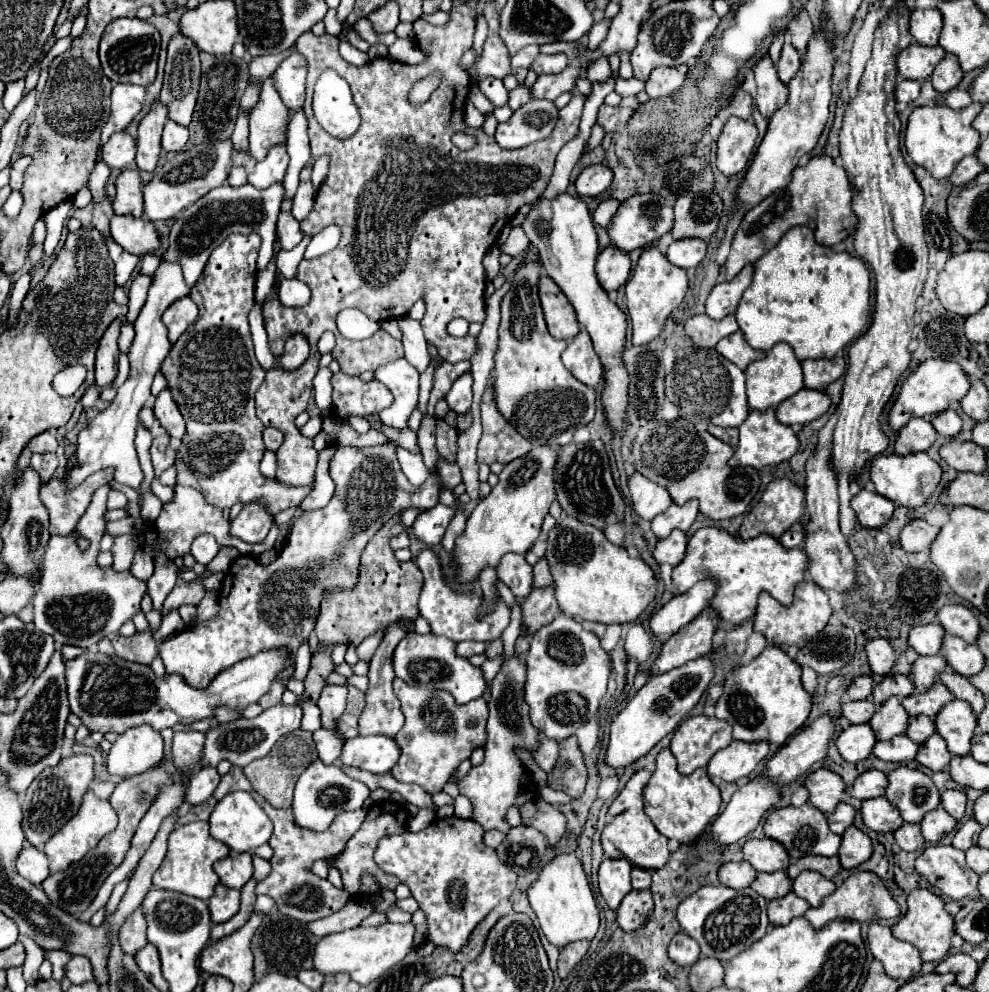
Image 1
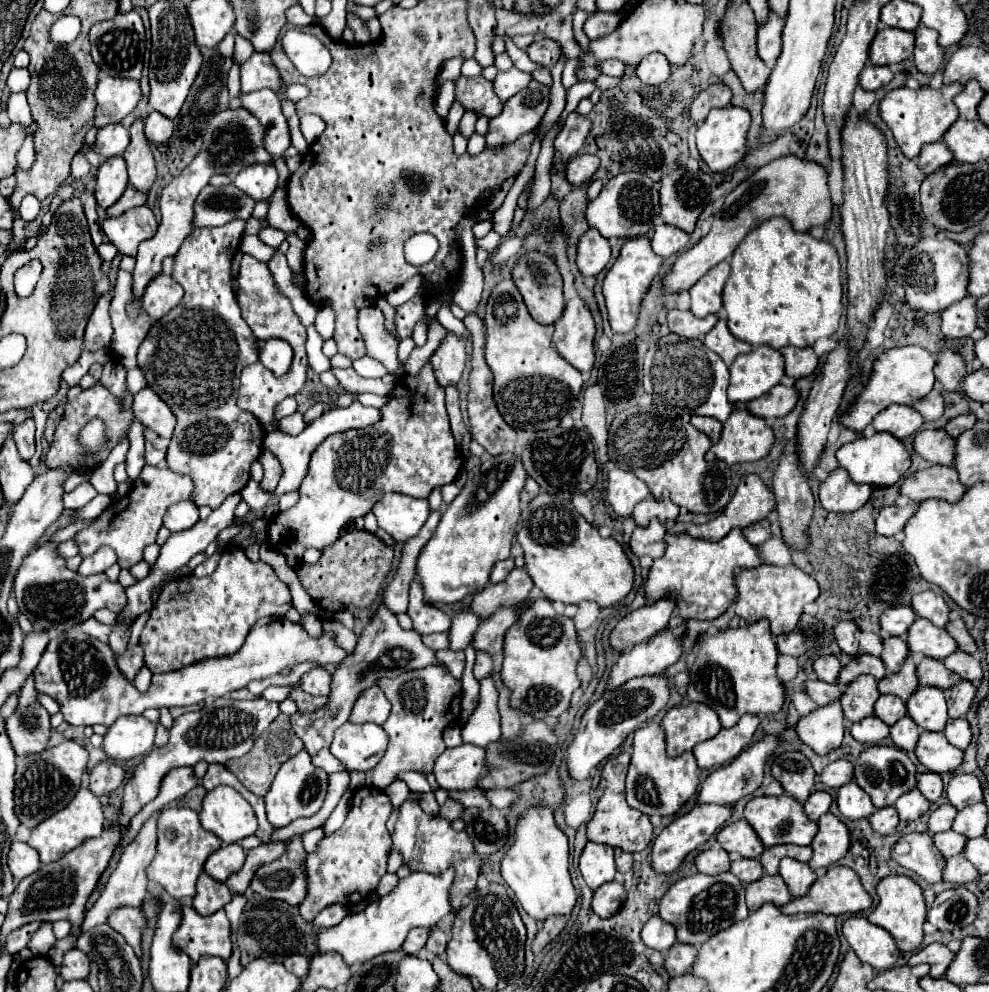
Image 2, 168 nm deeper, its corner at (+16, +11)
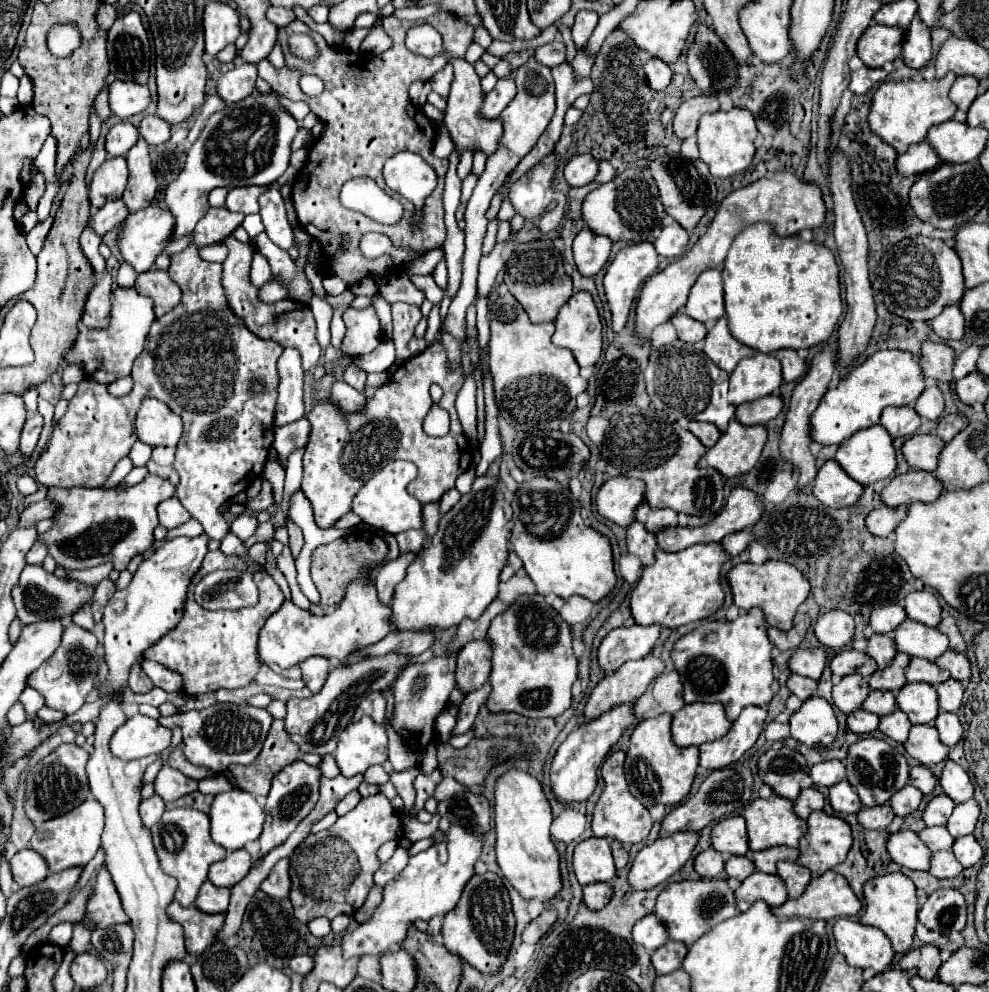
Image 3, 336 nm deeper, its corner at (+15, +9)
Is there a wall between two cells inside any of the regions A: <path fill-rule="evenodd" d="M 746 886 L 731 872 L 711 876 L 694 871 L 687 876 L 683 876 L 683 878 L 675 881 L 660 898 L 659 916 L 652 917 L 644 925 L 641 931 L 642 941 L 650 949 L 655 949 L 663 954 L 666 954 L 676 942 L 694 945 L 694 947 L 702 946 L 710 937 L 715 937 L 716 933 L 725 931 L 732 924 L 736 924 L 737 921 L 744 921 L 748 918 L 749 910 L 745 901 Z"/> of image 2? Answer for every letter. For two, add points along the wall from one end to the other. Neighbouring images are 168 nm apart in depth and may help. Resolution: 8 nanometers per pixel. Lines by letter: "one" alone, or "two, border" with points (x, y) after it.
A: two, border (659, 916), (675, 929), (677, 941)

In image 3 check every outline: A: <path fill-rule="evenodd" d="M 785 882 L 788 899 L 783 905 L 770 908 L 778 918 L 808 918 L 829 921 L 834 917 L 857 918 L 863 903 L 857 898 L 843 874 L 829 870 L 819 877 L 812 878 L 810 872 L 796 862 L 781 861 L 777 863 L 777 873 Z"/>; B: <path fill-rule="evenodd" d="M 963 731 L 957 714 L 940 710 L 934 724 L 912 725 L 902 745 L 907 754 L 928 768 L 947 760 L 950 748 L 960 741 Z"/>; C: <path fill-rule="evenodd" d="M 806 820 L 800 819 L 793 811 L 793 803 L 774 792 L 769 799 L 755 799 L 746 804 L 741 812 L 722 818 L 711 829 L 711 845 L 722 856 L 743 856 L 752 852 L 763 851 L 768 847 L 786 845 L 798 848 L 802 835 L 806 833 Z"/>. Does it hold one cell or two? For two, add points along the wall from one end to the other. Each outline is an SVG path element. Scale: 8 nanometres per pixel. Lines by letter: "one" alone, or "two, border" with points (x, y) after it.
A: two, border (811, 877), (799, 896), (788, 898)
B: two, border (934, 724), (938, 738), (946, 746), (950, 747)
C: two, border (741, 812), (745, 822), (747, 844), (750, 852)

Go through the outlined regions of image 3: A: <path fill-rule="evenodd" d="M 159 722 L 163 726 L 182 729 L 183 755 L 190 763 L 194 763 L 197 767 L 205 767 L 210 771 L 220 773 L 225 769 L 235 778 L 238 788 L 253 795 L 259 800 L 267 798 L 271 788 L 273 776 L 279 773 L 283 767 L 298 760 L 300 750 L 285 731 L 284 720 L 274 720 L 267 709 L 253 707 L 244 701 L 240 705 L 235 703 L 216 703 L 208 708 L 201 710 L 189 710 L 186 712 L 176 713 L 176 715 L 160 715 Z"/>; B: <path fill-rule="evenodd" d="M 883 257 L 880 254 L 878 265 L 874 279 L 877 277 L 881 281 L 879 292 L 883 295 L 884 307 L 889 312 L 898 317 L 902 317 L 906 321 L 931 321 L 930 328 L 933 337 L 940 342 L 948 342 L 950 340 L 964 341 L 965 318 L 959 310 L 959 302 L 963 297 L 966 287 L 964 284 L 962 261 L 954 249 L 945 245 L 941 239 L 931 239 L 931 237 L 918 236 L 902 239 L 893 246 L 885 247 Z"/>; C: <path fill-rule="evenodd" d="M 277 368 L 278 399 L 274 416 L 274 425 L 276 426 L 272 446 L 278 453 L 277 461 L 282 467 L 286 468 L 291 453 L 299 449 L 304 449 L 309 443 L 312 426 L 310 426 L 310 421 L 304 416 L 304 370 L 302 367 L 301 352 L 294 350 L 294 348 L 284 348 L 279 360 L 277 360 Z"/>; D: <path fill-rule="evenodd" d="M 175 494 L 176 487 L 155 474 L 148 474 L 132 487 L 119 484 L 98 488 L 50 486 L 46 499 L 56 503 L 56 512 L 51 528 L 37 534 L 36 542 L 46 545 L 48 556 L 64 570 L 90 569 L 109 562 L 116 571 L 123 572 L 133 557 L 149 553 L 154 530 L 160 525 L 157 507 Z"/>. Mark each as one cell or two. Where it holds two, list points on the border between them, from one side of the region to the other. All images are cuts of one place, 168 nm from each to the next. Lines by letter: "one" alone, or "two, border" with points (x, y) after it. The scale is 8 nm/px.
A: two, border (273, 719), (266, 732), (261, 749), (254, 760), (247, 765), (234, 763), (228, 768)
B: two, border (957, 305), (948, 305), (930, 320)
C: two, border (303, 416), (287, 424), (276, 426)
D: one

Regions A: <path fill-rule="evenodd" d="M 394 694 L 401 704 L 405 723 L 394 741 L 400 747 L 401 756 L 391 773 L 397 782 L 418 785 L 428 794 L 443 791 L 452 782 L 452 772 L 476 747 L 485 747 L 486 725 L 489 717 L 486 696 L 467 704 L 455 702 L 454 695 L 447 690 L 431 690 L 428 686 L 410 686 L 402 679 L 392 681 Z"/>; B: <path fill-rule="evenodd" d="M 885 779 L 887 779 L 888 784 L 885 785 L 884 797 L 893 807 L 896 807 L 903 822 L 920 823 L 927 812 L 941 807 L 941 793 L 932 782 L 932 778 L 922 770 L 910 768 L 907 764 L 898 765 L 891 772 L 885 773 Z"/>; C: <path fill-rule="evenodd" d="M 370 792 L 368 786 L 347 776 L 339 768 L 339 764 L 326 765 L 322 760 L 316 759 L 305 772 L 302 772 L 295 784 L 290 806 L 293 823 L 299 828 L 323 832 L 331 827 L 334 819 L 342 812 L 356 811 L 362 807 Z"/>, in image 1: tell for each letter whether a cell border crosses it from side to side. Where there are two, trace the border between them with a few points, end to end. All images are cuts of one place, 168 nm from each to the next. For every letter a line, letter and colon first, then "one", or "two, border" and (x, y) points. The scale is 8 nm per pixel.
A: one
B: one
C: one

